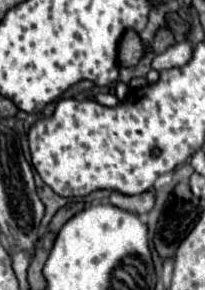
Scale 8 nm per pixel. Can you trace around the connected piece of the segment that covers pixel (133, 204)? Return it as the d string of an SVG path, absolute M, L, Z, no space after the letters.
M146 190L144 194L136 194L136 196L128 196L128 194L120 194L120 192L112 192L110 194L110 204L130 210L134 214L146 214L152 210L154 206L154 198L156 198L156 190Z

